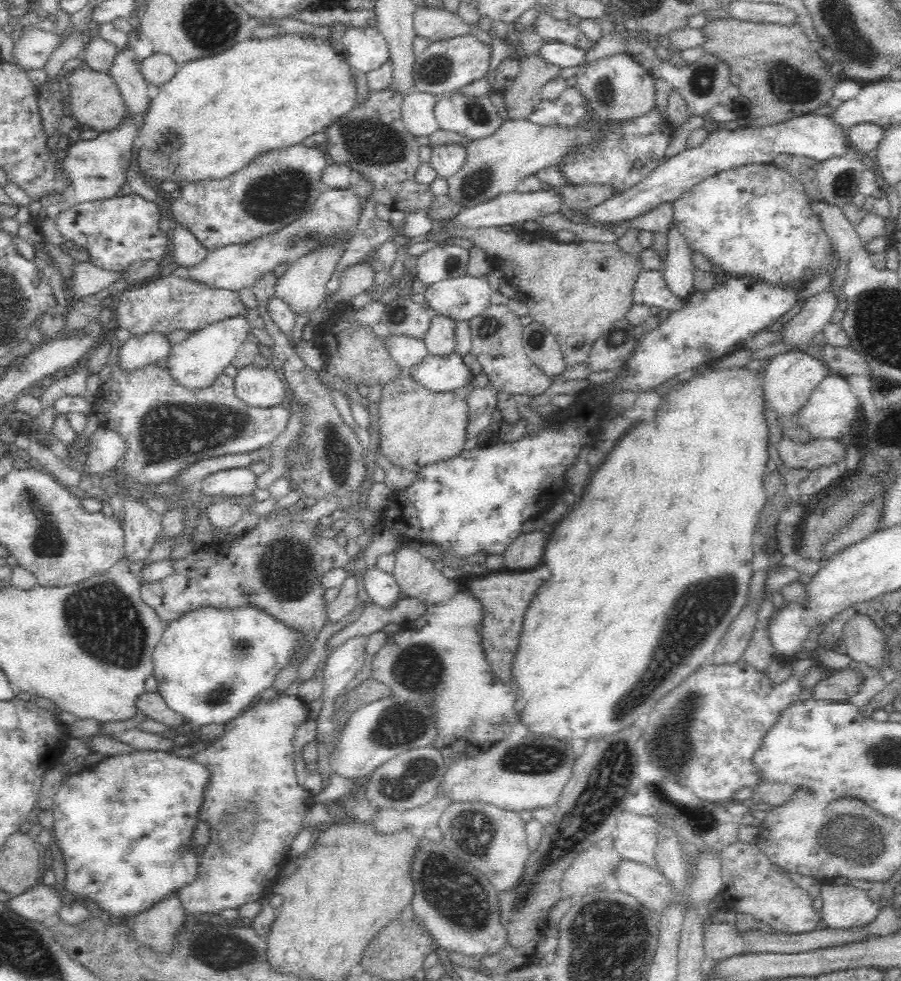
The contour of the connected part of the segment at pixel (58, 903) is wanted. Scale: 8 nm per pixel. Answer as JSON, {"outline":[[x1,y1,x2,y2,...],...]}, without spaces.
{"outline":[[42,883,36,884,4,903,16,914,42,923,48,916,54,916,65,905,62,903,60,895,60,889,52,889]]}

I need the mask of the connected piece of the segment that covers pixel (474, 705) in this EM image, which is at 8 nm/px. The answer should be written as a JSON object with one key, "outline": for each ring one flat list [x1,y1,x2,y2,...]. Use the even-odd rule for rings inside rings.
{"outline":[[464,589,447,601,430,605,426,614,410,625,398,628,375,653,371,662,371,677,386,684,392,696,405,701,428,703,434,709,438,738,430,745,434,745,444,758,454,757,458,760,489,751,497,742,512,734,514,725,519,722,517,692,493,674,486,660,479,633,482,620,482,602]]}

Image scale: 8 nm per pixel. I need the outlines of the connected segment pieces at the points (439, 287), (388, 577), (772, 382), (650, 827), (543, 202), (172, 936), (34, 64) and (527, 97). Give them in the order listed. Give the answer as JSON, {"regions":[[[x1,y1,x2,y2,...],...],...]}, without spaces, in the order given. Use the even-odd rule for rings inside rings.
{"regions":[[[467,274,434,282,423,294,425,302,437,314,456,321,467,321,482,314,491,305,492,291,487,278]],[[368,568,364,572,364,588,369,600,382,608,396,608,401,602,398,596,402,594,398,583,392,573,382,572,382,570]],[[796,351,796,352,786,352,786,354,778,354,778,356,773,356,770,358,768,361,765,361,764,368,761,370,763,373,763,394,764,397,767,399,769,402,769,406,774,410,774,413,776,414,777,421,779,422,781,429,782,429,782,436,784,437,790,437,790,439,794,441,798,441,798,443,807,443,808,441,813,441,814,439,818,438,812,438,807,432,799,425,797,424,797,418,795,416,797,415,797,412,799,411,799,408,801,406,804,406,806,404,806,401,809,399,810,393,818,386,818,383,821,380,824,380,824,377,828,376,830,374,830,370,827,367,827,365,822,361,820,358,814,358,813,356,810,356,808,354,805,354,802,351]],[[624,811,617,818,613,843,617,853,626,860,638,861,659,870,655,861,655,848,662,829,652,816,640,816]],[[552,187,549,191,540,189,530,193,514,191,500,194,497,198,483,204,464,207,464,210,458,212,456,217,451,220,451,224,469,226,469,228,500,227,504,224,518,226,526,221,535,221,538,217,545,217,559,212,562,205,562,194,557,194,556,187]],[[177,893,161,898,149,909,132,917,132,933,142,945,160,953,170,952,186,914]],[[38,26,26,27,23,34,14,42,12,56,16,64,25,71,44,69,48,63,49,56,52,56,54,49,61,40,69,37,74,31,70,26,63,36,55,35,54,29,44,31]],[[537,53,529,57,524,56,520,61,520,72,514,84,502,92,508,118,528,119,543,100,541,91,544,84,557,78,561,69,561,66,544,61]]]}

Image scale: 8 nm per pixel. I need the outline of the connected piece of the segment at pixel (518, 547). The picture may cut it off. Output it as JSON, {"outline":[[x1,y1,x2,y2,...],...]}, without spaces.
{"outline":[[544,527,528,533,520,533,509,548,506,548,506,553,502,554,504,556,502,569,510,568,510,571,521,572,532,570,543,564,543,555,548,540,549,535,544,532]]}

